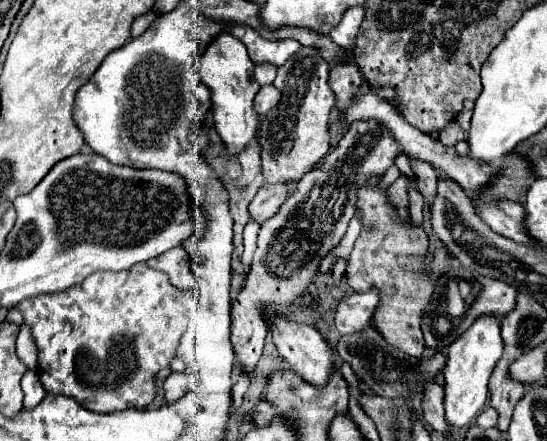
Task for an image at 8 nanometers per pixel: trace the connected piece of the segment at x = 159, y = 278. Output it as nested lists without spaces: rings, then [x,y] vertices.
[[[137,263],[125,271],[101,271],[89,275],[83,283],[61,293],[39,295],[19,303],[25,323],[31,327],[39,347],[39,379],[45,391],[77,399],[95,413],[113,413],[121,409],[145,409],[155,397],[155,375],[175,357],[179,341],[187,329],[185,303],[189,293],[173,287],[163,271]]]

